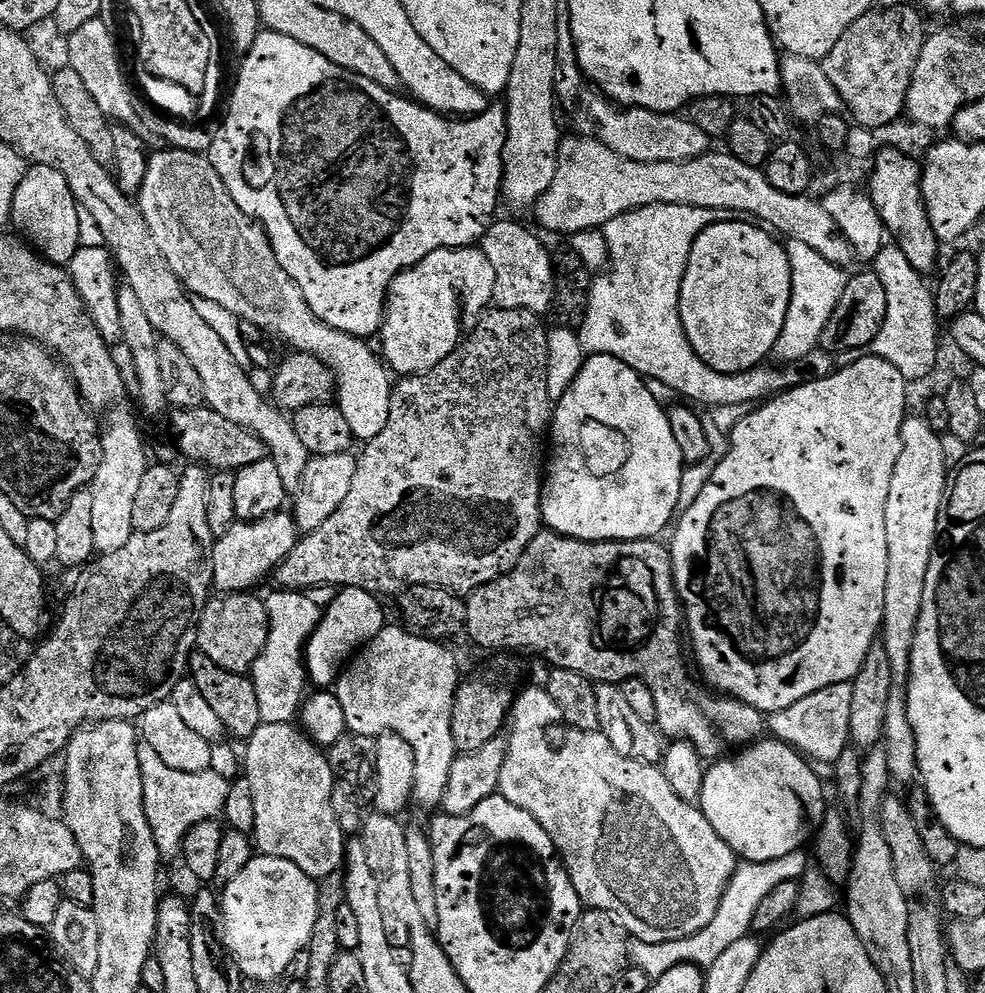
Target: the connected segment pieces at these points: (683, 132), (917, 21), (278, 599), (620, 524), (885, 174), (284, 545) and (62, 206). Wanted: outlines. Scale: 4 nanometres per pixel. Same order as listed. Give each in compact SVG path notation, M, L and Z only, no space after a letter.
M585 91L580 96L578 108L592 123L591 131L610 150L634 162L682 162L703 156L709 151L710 138L694 122L674 112L655 112L645 108L626 108L599 91Z
M897 2L892 8L876 8L873 12L862 14L862 18L858 18L858 22L854 22L850 30L842 34L842 38L838 38L834 50L830 50L830 54L824 56L822 63L826 70L826 78L830 78L834 90L838 90L842 98L847 115L859 127L880 128L905 115L914 66L918 66L918 58L922 54L922 46L926 39L923 19L925 20L925 17L919 7L911 8L904 2Z
M275 591L266 596L269 637L266 638L265 648L251 668L250 679L258 694L260 723L290 724L293 723L294 714L299 713L302 707L304 684L306 685L304 650L308 637L320 624L322 608L308 597L311 595L303 591Z
M588 356L570 390L566 390L561 400L555 401L550 425L550 455L546 460L546 475L540 490L540 518L545 529L575 540L651 540L659 537L659 532L668 523L668 527L673 523L678 506L678 490L682 490L682 474L686 465L682 450L678 450L678 441L674 439L674 430L670 430L665 405L660 405L655 394L644 384L647 384L645 377L626 366L626 362L613 356Z
M883 147L877 151L872 166L874 170L870 176L869 187L867 186L868 195L876 206L887 233L916 271L923 276L929 274L938 262L942 242L930 226L928 211L922 198L921 165L896 149Z
M281 510L279 512L275 512L274 514L270 514L266 518L262 518L261 520L246 520L243 522L237 522L232 525L232 528L230 530L226 530L221 534L221 536L218 537L218 539L213 543L212 545L212 582L213 585L221 593L240 593L240 592L247 592L249 590L255 589L255 584L259 582L259 580L264 580L273 575L275 573L276 567L281 564L282 561L284 561L287 556L290 554L290 550L294 550L294 546L296 545L298 539L298 529L296 527L296 518L295 515L291 511L288 510Z
M32 164L25 171L14 193L10 224L44 259L61 266L70 264L75 252L82 245L80 216L82 220L82 209L76 203L70 186L66 186L66 178L62 178L58 170L50 170L50 166Z

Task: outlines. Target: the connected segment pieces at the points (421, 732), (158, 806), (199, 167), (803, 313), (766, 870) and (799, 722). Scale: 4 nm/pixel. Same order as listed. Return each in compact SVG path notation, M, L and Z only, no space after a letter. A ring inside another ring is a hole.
M386 626L376 637L365 644L362 651L345 667L341 672L339 680L334 685L334 691L338 702L342 706L342 714L346 714L346 726L348 732L354 736L383 736L386 732L396 732L402 738L406 738L406 742L410 742L410 747L414 750L414 762L416 769L414 770L414 790L412 791L412 799L418 805L421 804L424 808L439 809L444 803L444 795L446 794L446 782L450 778L450 766L457 758L456 747L454 746L454 734L450 734L450 714L454 706L454 698L456 697L456 688L461 682L462 671L456 665L456 660L447 652L445 645L439 640L431 639L427 636L415 636L413 632L408 631L403 626Z
M137 743L138 762L144 779L144 807L148 809L148 815L152 819L152 834L156 838L156 844L165 853L179 853L182 848L184 835L198 822L215 820L221 815L226 806L226 794L229 781L216 776L211 770L199 772L198 775L185 772L172 772L158 753L149 744ZM168 780L168 788L172 792L180 792L180 796L172 796L168 800L168 809L164 812L163 784ZM164 816L164 820L162 819ZM168 823L168 824L167 824Z
M181 148L164 151L168 152L153 151L149 155L148 165L144 167L144 181L138 193L138 203L150 226L150 232L154 234L154 242L158 242L158 250L162 250L162 258L166 258L170 270L174 270L180 283L192 296L210 299L230 310L245 325L253 324L264 332L273 332L278 339L289 344L289 349L309 352L319 358L336 374L338 407L342 414L346 414L346 423L349 424L353 437L360 442L378 438L390 419L394 387L393 377L383 359L374 348L372 353L372 348L368 345L371 343L367 339L342 334L342 330L326 326L326 322L319 320L314 310L310 310L294 278L290 278L290 274L282 270L282 262L278 262L278 254L274 254L268 233L261 224L257 224L241 210L234 198L230 198L230 190L226 190L218 170L214 170L207 155L187 152Z
M793 240L787 241L786 247L792 275L792 293L782 334L778 334L778 342L772 348L772 356L781 365L803 358L820 347L822 330L826 330L826 322L830 322L830 314L834 314L834 306L838 306L838 298L842 298L842 290L846 290L848 285L845 269L822 258L818 250Z
M801 850L786 854L786 858L774 858L770 862L740 862L736 865L736 873L728 883L728 889L722 894L722 902L718 906L718 914L710 921L706 930L698 930L690 938L678 938L678 942L642 942L632 940L628 945L628 958L631 967L646 970L646 974L658 977L674 970L674 966L694 964L701 970L706 970L718 959L733 942L752 932L754 913L758 910L762 898L774 890L781 882L799 881L810 867L810 856Z
M851 683L826 686L826 690L814 690L814 694L806 694L802 702L794 702L794 706L786 706L786 710L778 710L771 713L766 720L766 728L775 739L782 744L788 744L795 748L802 756L812 762L826 762L833 765L836 759L841 757L842 750L846 750L850 741L850 706L854 690Z

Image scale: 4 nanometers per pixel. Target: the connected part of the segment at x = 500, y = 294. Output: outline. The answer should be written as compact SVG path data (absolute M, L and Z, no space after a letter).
M497 219L486 230L482 241L482 251L490 258L490 266L494 266L494 294L492 299L495 307L506 310L526 310L544 314L552 307L552 295L556 289L556 272L552 269L552 252L544 249L544 244L528 228L515 224L512 220Z

